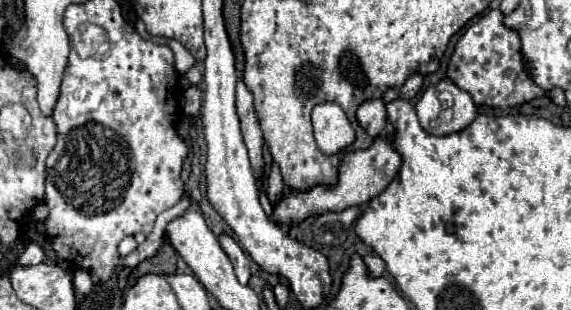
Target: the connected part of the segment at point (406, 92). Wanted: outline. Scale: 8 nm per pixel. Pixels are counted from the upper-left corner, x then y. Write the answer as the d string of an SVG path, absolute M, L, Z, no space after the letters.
M415 73L415 75L411 75L401 87L391 87L391 89L387 89L385 95L383 95L383 101L389 103L389 101L393 101L393 99L413 99L413 97L419 93L421 83L423 83L423 77Z

